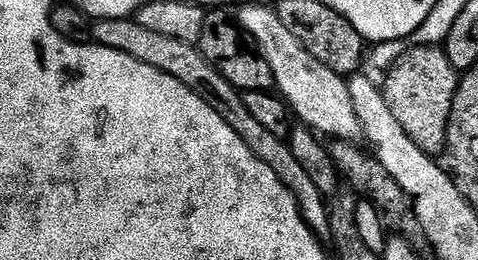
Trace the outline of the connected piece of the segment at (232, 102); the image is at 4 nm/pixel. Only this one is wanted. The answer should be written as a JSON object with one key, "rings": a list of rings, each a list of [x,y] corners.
{"rings":[[[121,16],[101,20],[98,24],[96,21],[91,28],[91,40],[102,48],[131,54],[131,58],[139,58],[139,62],[147,62],[147,66],[155,66],[155,70],[163,70],[163,74],[171,74],[171,78],[183,82],[187,90],[199,94],[199,98],[203,98],[203,102],[210,104],[221,115],[223,122],[227,122],[227,126],[231,126],[231,130],[235,130],[235,134],[239,134],[239,138],[247,142],[251,154],[255,154],[259,162],[264,162],[266,166],[271,166],[271,170],[275,170],[279,182],[283,182],[283,186],[287,186],[289,193],[297,199],[301,217],[305,219],[310,230],[317,235],[318,240],[325,242],[332,237],[333,231],[329,225],[330,205],[307,174],[307,170],[303,170],[288,143],[271,134],[271,130],[266,130],[251,114],[251,110],[247,110],[244,95],[231,82],[227,82],[227,78],[223,78],[223,74],[219,74],[219,70],[211,66],[211,62],[207,62],[207,58],[197,44],[179,42],[179,38],[166,38],[164,34],[139,26],[135,18],[124,20]]]}

